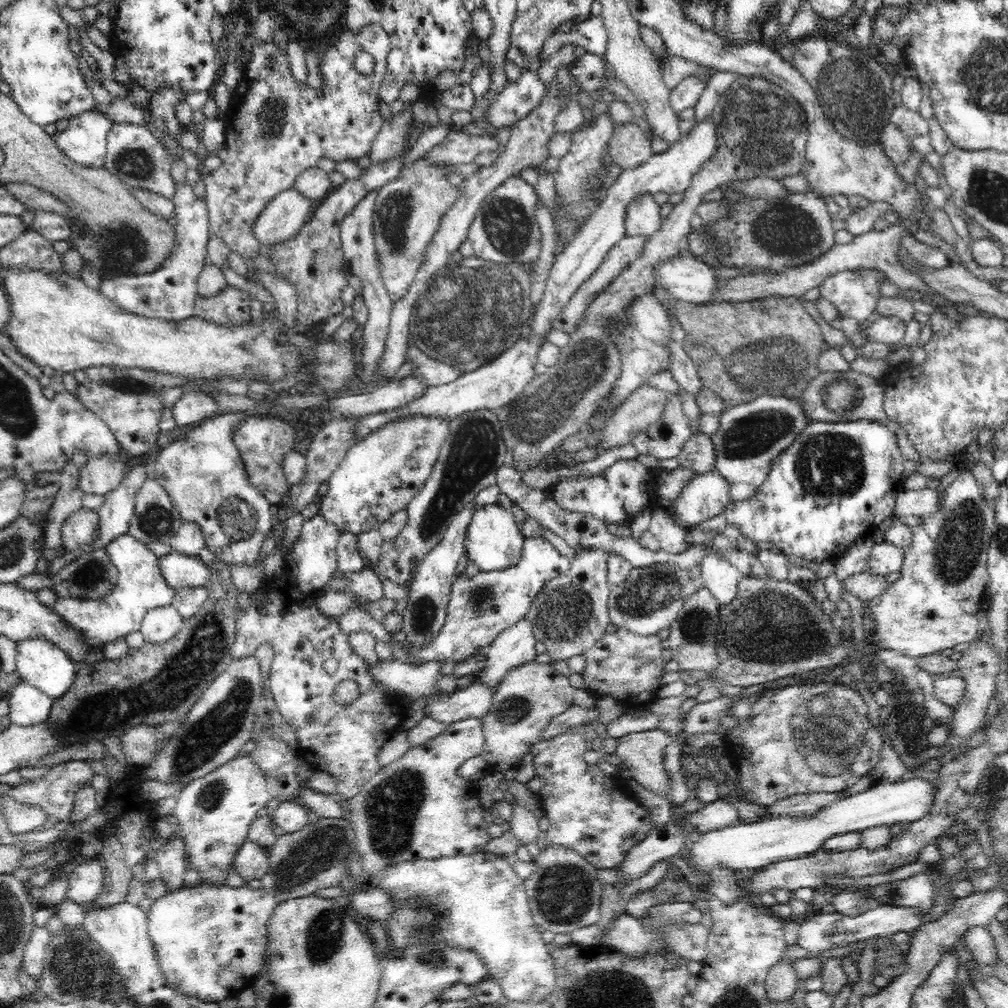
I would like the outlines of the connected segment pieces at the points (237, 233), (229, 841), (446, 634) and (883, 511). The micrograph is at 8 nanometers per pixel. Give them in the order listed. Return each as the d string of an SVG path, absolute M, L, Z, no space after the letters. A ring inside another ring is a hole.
M345 21L337 26L335 37L332 37L320 48L319 74L323 78L321 89L314 89L308 83L294 79L290 69L290 59L286 52L278 48L272 37L265 43L257 40L251 48L249 63L244 66L243 77L231 93L230 107L224 115L226 139L224 147L228 151L227 159L205 175L205 201L209 212L209 230L212 236L220 237L230 250L242 257L256 258L260 241L256 239L252 226L259 214L280 192L289 189L298 175L307 168L316 167L322 157L337 162L356 160L368 154L371 144L378 136L384 124L384 118L378 111L379 90L387 71L387 54L390 50L388 33L374 23L366 25L362 32L352 33ZM358 50L363 50L373 58L373 71L364 75L354 67L354 58ZM274 55L277 64L268 68L265 65L267 56Z
M252 752L244 754L244 756L238 754L203 777L191 780L176 796L178 802L171 816L178 819L176 833L184 840L188 863L199 871L200 879L205 884L222 886L228 878L230 866L232 866L238 850L248 840L248 832L257 818L257 812L261 808L267 807L271 799L264 773L256 765Z
M525 537L520 560L502 570L479 571L471 578L466 574L455 576L452 581L446 620L438 634L423 645L412 645L404 631L392 633L395 642L423 662L460 662L478 650L487 648L504 630L522 619L535 602L544 584L553 578L565 576L570 568L570 559L550 544L544 537Z
M857 420L852 422L818 422L812 421L802 432L796 436L794 442L775 459L769 474L758 490L745 501L732 503L730 501L723 510L727 524L740 530L743 536L753 542L773 542L785 555L794 555L798 558L806 558L810 561L838 560L843 552L846 552L854 542L863 536L869 535L883 520L892 516L897 496L904 489L902 453L896 443L896 435L892 428L876 421Z

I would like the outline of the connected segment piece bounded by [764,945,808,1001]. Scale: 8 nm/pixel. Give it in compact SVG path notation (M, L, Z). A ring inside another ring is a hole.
M799 945L787 946L784 955L769 970L764 984L770 1001L787 1001L792 997L799 985L793 963L807 956L807 952Z

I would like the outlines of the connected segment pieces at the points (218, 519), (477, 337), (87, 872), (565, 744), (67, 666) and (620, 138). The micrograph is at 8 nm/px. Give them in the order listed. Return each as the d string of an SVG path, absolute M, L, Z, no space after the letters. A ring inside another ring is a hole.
M224 412L205 418L198 426L179 436L160 451L156 451L151 474L164 487L172 503L180 511L182 522L196 523L204 531L204 542L214 551L215 560L228 564L254 564L263 540L272 529L272 513L275 506L249 482L240 451L232 436L236 426L247 417L243 412Z
M476 256L472 258L460 258L459 262L449 260L448 264L441 268L433 277L433 280L428 284L428 290L418 297L416 304L412 308L412 316L410 318L409 327L409 345L416 346L424 355L438 362L448 363L453 368L460 370L462 373L470 373L476 371L480 366L494 361L502 354L504 350L508 350L510 346L516 344L521 338L524 326L530 324L531 314L534 310L534 303L530 301L530 285L536 270L536 262L534 266L523 266L517 262L510 262L508 264L496 264L494 262L484 261Z
M96 858L88 859L69 874L69 890L66 900L82 906L88 905L91 900L98 897L103 885L104 874L101 864Z
M580 725L570 727L565 733L551 739L538 741L531 747L533 751L533 766L535 778L544 778L546 784L538 791L541 796L541 806L545 816L550 821L549 830L545 834L547 841L560 847L570 848L580 854L587 862L598 869L616 869L624 862L628 852L642 843L653 830L650 814L647 808L638 804L634 798L624 795L610 785L609 777L605 775L606 768L599 764L588 764L584 760L586 754L585 740L591 734L589 727Z
M26 638L17 643L17 673L21 681L35 686L52 700L58 700L72 686L79 665L60 647L43 638Z
M620 122L614 125L608 139L607 154L611 162L618 164L622 170L633 169L653 155L650 145L651 141L644 136L638 123Z

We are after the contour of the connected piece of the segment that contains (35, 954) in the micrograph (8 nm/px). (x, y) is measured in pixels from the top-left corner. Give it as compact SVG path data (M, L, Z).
M35 926L26 944L21 967L36 981L44 972L47 949L51 941L52 933L45 926Z

